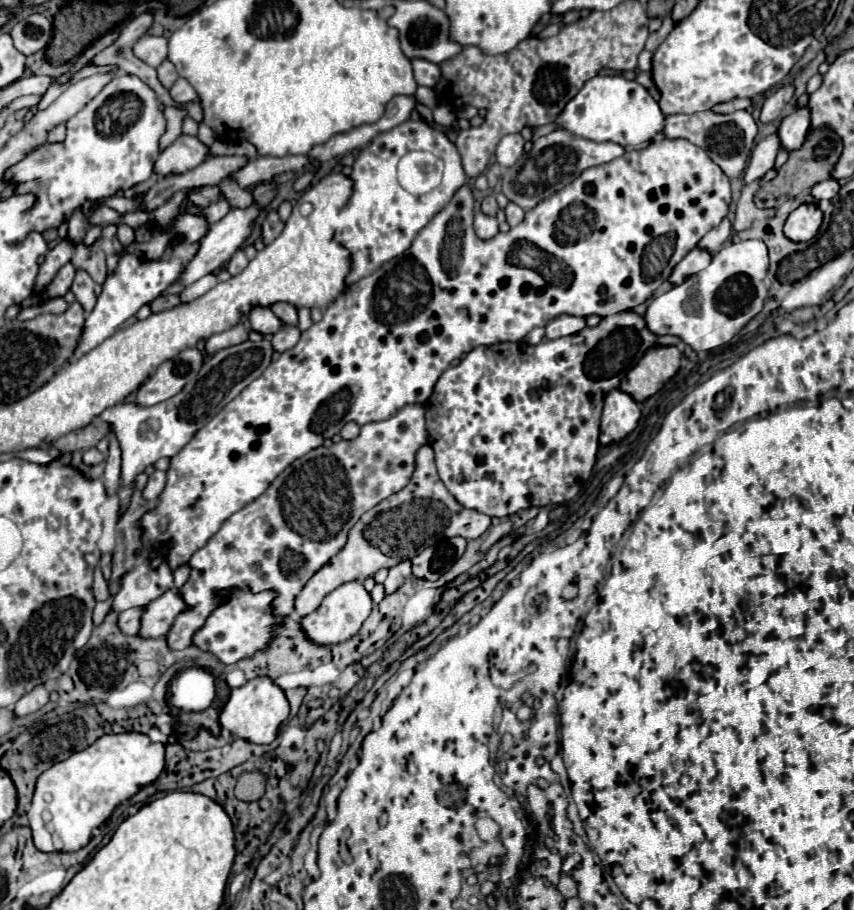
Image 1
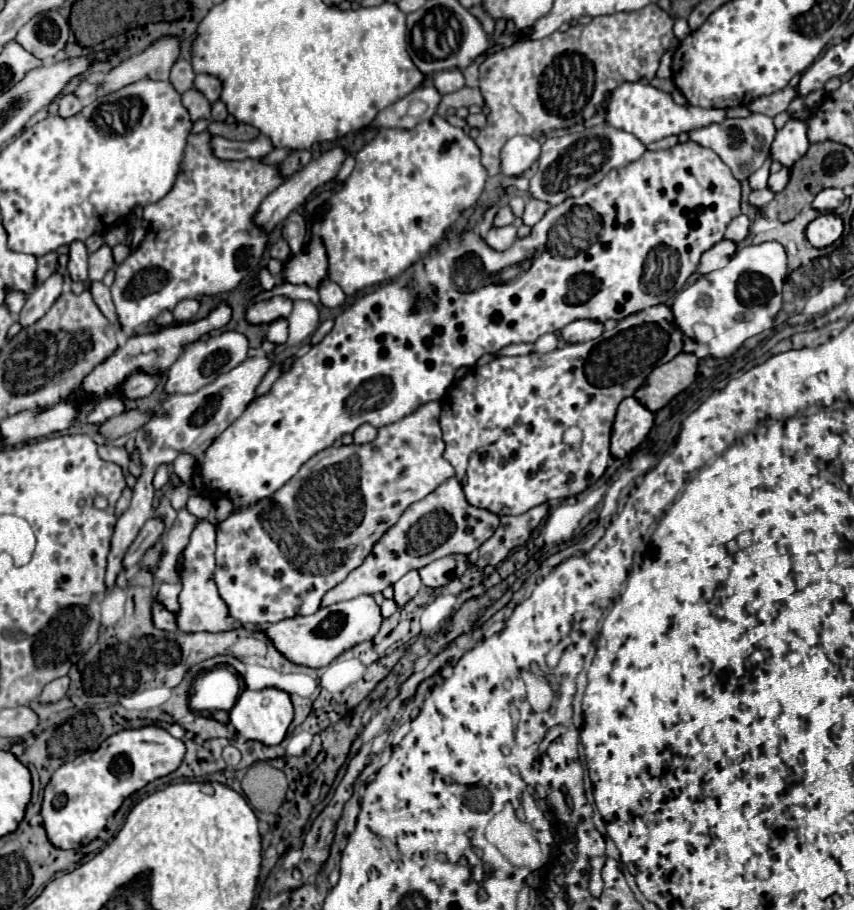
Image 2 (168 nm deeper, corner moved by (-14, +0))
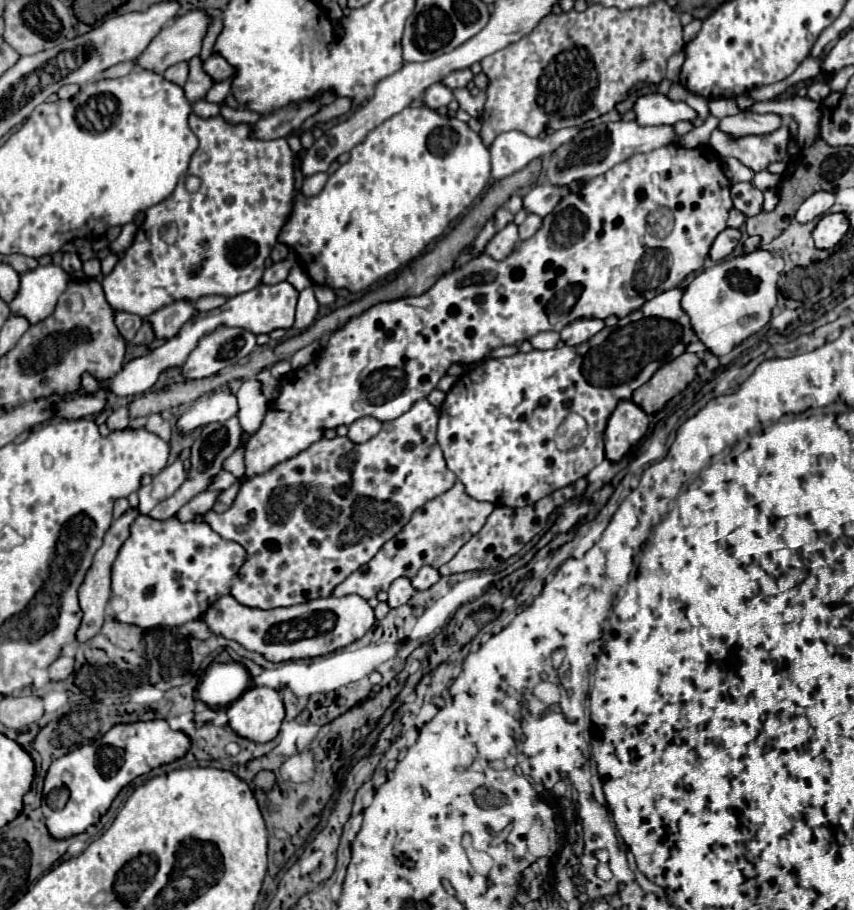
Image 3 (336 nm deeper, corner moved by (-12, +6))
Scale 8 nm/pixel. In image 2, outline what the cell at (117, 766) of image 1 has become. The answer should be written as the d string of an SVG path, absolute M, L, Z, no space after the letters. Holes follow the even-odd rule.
M145 726L139 730L121 730L109 736L97 750L63 764L45 786L41 808L43 826L51 844L63 850L77 850L93 842L105 828L107 818L119 810L125 798L149 782L175 772L183 754L185 744L181 740L173 738L163 728Z

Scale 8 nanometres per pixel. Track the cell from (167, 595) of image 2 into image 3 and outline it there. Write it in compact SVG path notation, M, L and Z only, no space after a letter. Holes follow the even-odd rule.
M141 514L133 520L129 538L119 548L119 554L111 566L111 594L127 602L127 608L115 614L115 620L139 628L183 626L191 620L201 620L201 616L217 602L217 598L231 592L233 578L247 558L249 556L241 544L221 538L207 522L181 522L177 516L153 520L151 516Z

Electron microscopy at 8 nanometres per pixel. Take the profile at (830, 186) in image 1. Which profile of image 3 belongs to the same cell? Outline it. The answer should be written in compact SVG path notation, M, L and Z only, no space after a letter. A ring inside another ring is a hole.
M817 192L813 196L809 196L797 210L795 214L795 220L799 224L807 224L815 218L819 218L821 214L825 214L831 206L835 204L835 194L829 194L829 192Z

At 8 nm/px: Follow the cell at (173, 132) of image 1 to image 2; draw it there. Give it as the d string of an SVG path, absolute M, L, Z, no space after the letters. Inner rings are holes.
M195 88L187 90L181 96L181 102L187 108L187 112L189 112L193 122L197 122L201 118L207 118L207 120L211 118L211 104L209 104L209 100L201 92L195 92Z

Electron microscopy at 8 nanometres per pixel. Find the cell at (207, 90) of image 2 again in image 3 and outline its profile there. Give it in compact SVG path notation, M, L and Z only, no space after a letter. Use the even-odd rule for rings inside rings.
M213 52L205 64L203 64L203 70L215 80L215 82L221 82L221 80L227 80L235 74L235 68L219 54L219 52Z

